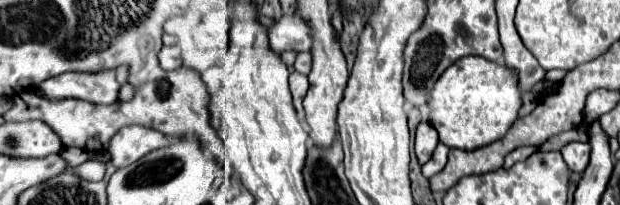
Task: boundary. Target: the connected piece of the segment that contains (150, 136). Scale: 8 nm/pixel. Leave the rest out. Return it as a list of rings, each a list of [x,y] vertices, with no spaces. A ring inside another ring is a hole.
[[[129,125],[113,135],[107,151],[111,153],[111,163],[115,167],[127,167],[149,151],[165,145],[169,145],[169,139],[163,133],[141,125]]]

